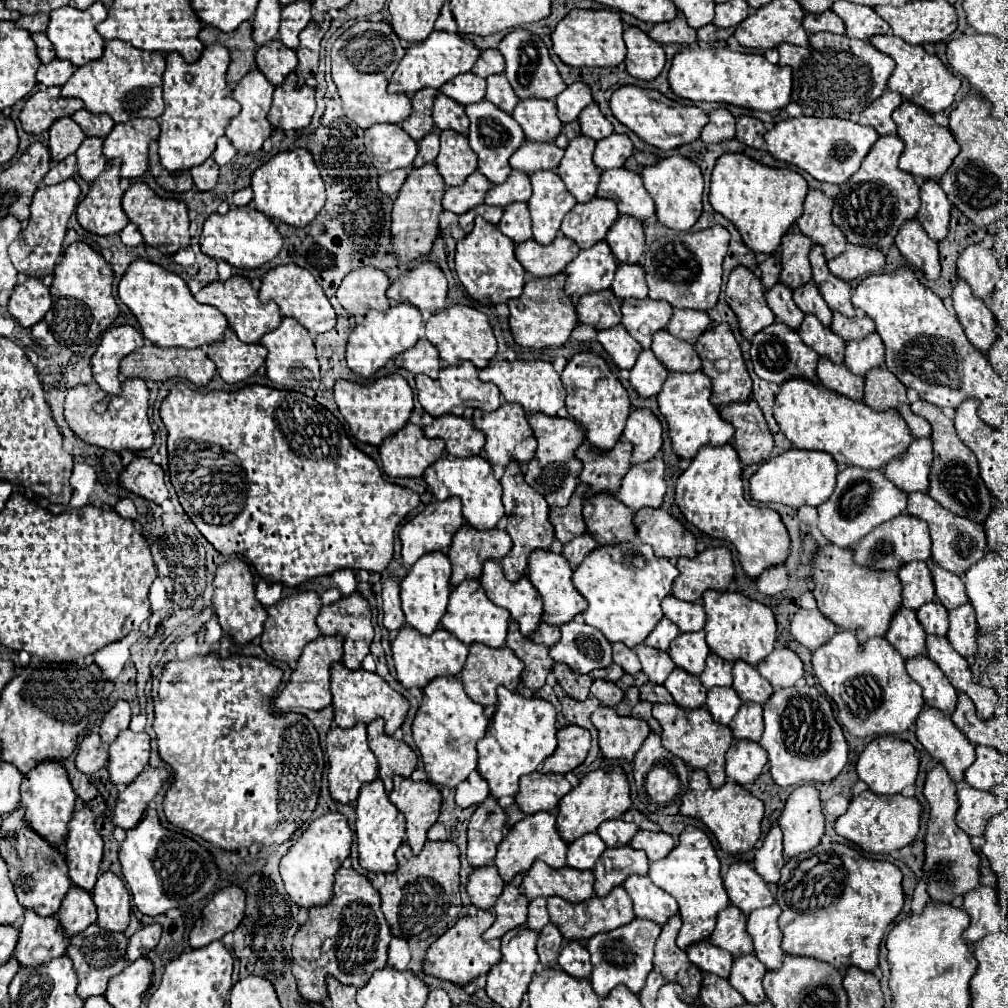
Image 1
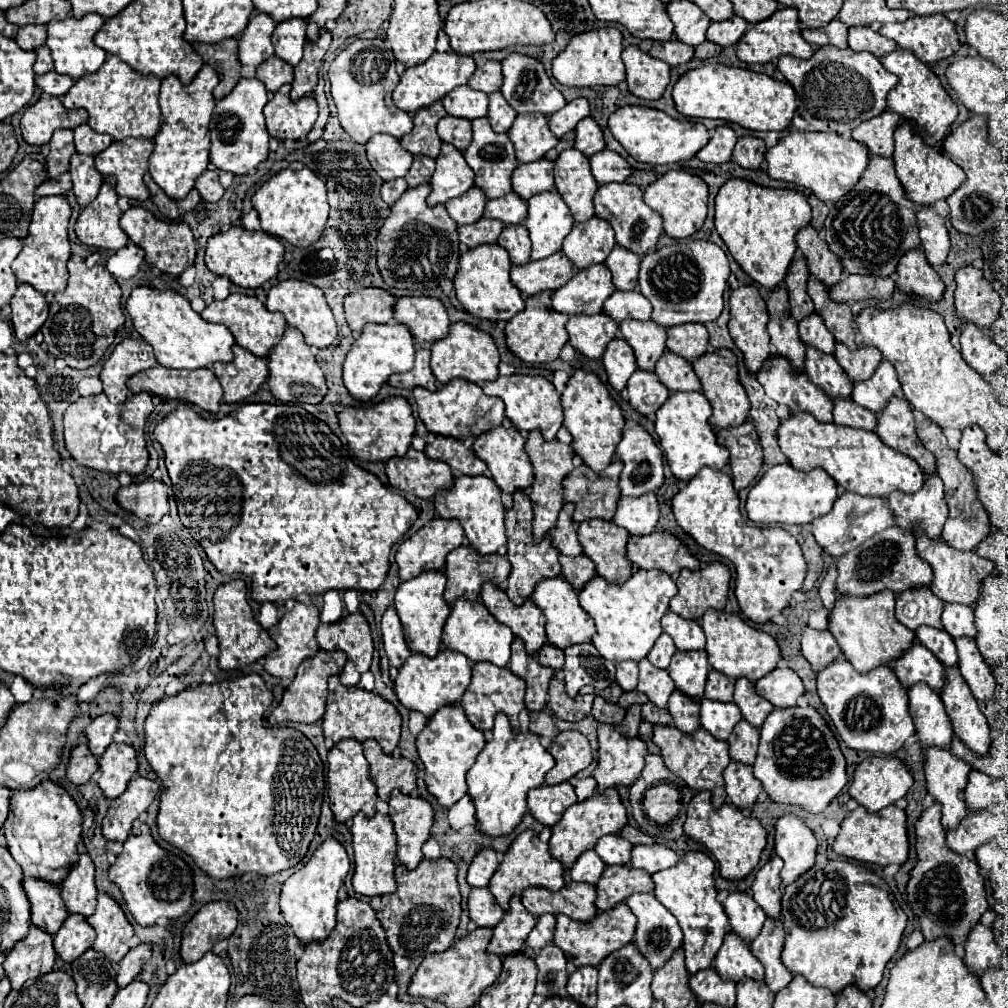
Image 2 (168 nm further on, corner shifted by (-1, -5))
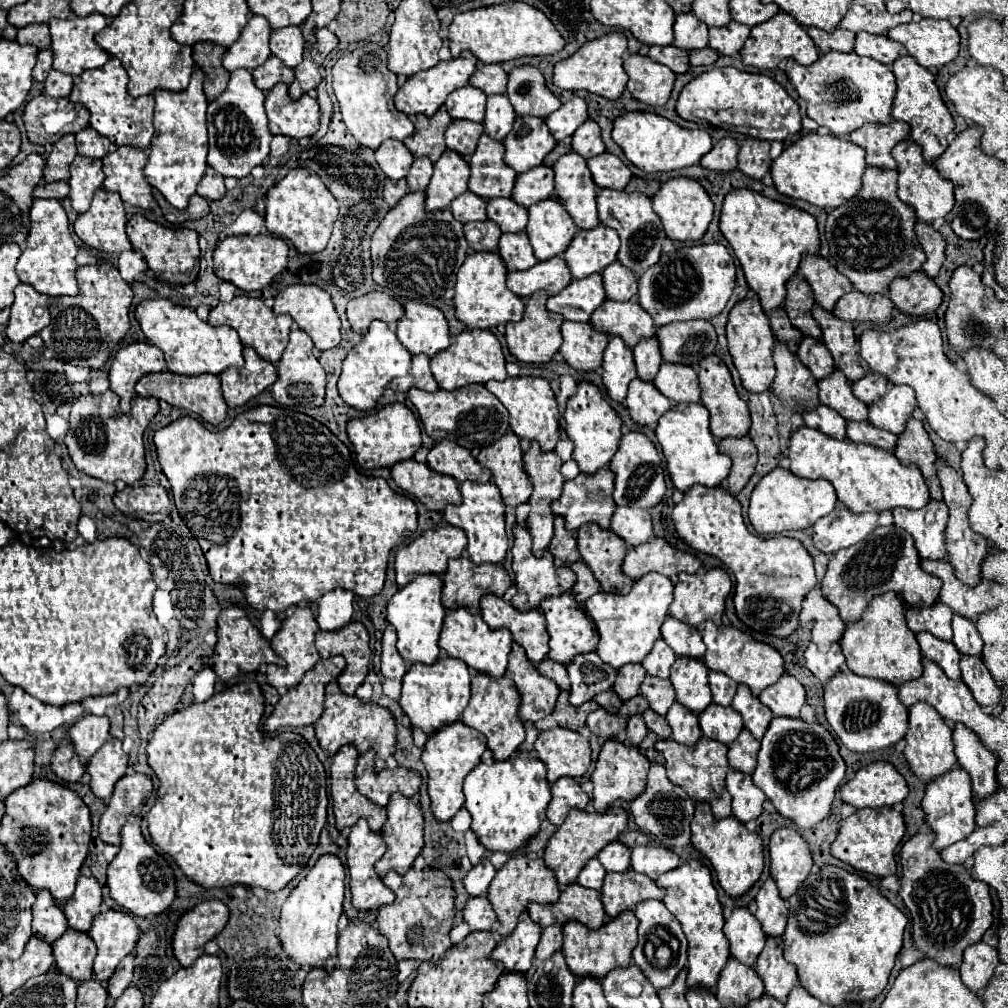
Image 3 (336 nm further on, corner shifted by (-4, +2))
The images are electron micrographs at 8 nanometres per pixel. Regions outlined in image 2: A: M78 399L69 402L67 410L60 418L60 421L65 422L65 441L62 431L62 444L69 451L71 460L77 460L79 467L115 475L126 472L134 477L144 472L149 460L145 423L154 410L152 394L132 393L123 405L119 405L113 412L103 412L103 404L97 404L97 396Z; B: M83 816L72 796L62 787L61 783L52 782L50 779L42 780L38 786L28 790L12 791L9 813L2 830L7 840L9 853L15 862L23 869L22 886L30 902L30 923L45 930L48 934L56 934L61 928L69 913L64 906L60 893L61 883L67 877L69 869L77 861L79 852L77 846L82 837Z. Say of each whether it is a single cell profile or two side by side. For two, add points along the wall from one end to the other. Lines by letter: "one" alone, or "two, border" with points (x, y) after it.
A: one
B: two, border (24, 875), (35, 878), (39, 877), (43, 880), (60, 884)

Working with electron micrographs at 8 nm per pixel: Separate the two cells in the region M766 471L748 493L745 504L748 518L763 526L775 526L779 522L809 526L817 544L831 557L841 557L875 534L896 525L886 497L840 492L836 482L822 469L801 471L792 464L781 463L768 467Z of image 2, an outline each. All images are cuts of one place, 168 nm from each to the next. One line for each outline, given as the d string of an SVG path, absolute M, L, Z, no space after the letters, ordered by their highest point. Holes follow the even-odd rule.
M781 463L768 467L766 471L760 480L758 480L759 482L752 485L753 488L748 493L749 496L747 504L745 504L745 509L751 521L761 523L763 526L775 526L779 522L785 525L809 526L813 519L819 518L819 516L823 516L833 509L840 488L822 469L801 471L796 470L792 464Z
M841 491L833 509L829 513L813 519L809 529L822 551L824 550L831 557L841 557L842 554L857 549L869 538L893 525L896 525L896 519L889 509L886 497L867 497L867 495Z

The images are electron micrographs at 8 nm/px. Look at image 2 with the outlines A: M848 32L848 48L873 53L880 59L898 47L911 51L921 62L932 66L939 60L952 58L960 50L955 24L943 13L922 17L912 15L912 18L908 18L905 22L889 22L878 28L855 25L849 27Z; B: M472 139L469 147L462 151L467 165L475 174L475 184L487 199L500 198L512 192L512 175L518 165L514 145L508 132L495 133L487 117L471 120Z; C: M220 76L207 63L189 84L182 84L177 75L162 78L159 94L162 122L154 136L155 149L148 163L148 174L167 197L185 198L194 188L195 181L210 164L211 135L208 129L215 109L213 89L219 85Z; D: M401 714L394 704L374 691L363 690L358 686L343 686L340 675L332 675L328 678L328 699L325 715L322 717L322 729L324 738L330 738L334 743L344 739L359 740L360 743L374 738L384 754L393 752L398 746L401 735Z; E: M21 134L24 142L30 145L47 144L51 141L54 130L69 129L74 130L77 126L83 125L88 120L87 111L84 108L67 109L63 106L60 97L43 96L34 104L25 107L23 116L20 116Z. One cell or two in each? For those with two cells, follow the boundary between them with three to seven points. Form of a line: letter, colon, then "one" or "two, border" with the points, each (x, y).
A: two, border (877, 28), (880, 33), (890, 38), (896, 46)
B: one
C: one
D: one
E: one

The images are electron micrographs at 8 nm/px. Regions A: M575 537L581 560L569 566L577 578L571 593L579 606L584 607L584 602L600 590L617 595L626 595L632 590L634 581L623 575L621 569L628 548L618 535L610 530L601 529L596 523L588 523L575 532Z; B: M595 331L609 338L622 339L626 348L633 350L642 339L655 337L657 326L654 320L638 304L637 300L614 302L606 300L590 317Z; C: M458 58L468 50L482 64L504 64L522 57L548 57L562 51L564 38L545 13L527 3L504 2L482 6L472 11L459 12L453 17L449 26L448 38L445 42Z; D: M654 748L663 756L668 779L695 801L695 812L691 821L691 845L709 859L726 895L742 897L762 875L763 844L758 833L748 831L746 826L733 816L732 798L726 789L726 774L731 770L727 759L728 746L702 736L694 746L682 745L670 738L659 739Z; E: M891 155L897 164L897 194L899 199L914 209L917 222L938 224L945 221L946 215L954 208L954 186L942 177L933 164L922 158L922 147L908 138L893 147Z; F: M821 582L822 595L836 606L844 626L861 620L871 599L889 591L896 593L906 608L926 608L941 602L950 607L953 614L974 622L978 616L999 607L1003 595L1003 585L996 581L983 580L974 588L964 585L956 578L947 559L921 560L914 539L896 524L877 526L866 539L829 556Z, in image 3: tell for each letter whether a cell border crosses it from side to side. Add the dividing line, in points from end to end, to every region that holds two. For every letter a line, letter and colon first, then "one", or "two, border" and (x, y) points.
A: two, border (581, 559), (592, 574), (601, 589)
B: one
C: one
D: two, border (695, 802), (705, 802), (716, 819), (732, 816)
E: one
F: two, border (921, 560), (921, 567), (941, 580), (939, 601)

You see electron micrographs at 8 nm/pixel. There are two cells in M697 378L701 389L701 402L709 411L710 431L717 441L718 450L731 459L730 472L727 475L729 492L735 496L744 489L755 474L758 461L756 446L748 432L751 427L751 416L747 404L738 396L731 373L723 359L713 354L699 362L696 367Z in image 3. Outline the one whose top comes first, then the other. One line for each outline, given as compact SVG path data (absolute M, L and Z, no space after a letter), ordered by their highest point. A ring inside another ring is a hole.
M715 354L710 355L699 362L696 372L701 389L701 402L709 411L709 427L714 440L745 437L751 427L751 416L747 404L736 392L731 373L723 359Z
M748 434L740 438L721 439L717 444L718 450L731 459L727 475L729 492L733 496L738 495L755 474L758 461L756 446Z

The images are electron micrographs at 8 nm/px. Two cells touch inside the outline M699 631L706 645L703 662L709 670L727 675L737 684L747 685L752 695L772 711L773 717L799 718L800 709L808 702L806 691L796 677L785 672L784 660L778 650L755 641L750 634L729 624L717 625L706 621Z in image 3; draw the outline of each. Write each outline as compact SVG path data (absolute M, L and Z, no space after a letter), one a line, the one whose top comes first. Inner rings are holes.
M706 621L699 627L702 641L706 645L704 664L711 671L727 675L735 683L747 685L754 697L760 696L765 687L777 683L785 672L784 660L778 650L767 643L755 641L750 634L742 632L731 625L717 625Z
M788 672L774 685L765 687L758 699L772 711L773 717L799 718L800 709L808 702L804 687Z

